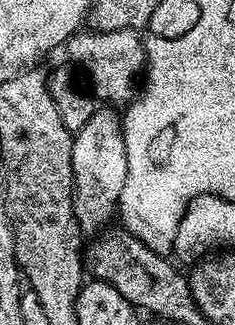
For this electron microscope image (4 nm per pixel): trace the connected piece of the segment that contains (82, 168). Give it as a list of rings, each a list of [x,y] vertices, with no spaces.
[[[113,108],[94,109],[91,120],[73,134],[73,221],[82,231],[100,232],[114,221],[113,213],[122,205],[127,184],[127,148],[123,118]]]

